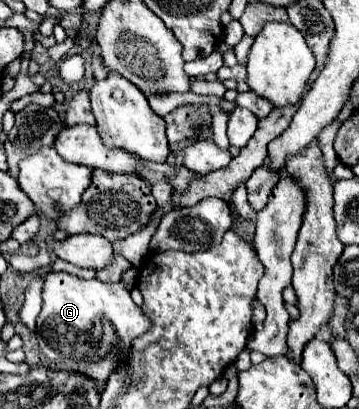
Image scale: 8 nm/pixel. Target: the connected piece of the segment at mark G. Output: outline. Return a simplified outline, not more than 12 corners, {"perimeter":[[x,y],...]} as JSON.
{"perimeter":[[49,273],[35,335],[101,383],[153,325],[123,283]]}

